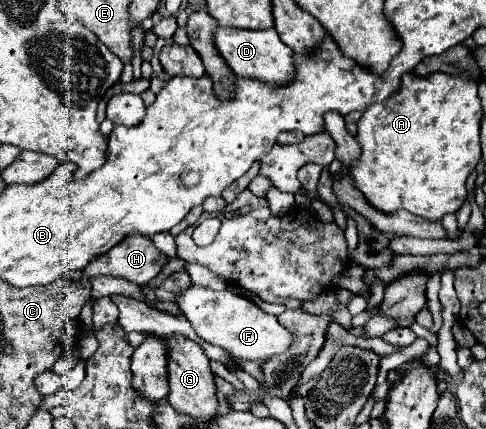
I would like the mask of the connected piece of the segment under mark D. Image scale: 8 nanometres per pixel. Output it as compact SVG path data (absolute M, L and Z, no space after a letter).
M217 26L213 32L213 44L219 50L219 56L225 60L225 64L233 70L237 76L263 80L269 84L285 84L291 82L293 74L293 62L291 54L293 50L289 46L283 46L279 34L275 34L275 28L267 30L239 30L239 28L221 28Z

